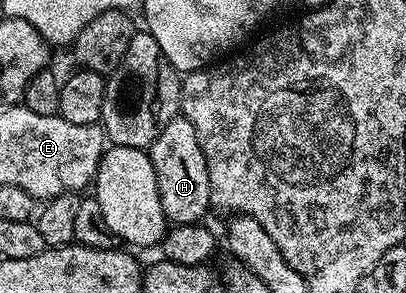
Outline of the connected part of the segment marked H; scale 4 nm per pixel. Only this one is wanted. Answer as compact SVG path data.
M176 115L164 130L160 138L152 142L148 149L152 166L155 168L156 186L159 187L160 205L171 225L197 224L206 211L211 211L210 183L208 182L208 162L204 150L200 150L200 138L196 138L196 129L184 115Z

